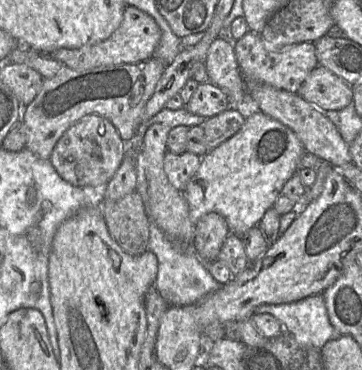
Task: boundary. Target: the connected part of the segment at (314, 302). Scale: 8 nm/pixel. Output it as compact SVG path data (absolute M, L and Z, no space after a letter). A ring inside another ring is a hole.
M322 294L282 304L263 304L255 313L275 316L284 330L301 344L321 349L341 334L331 324Z

